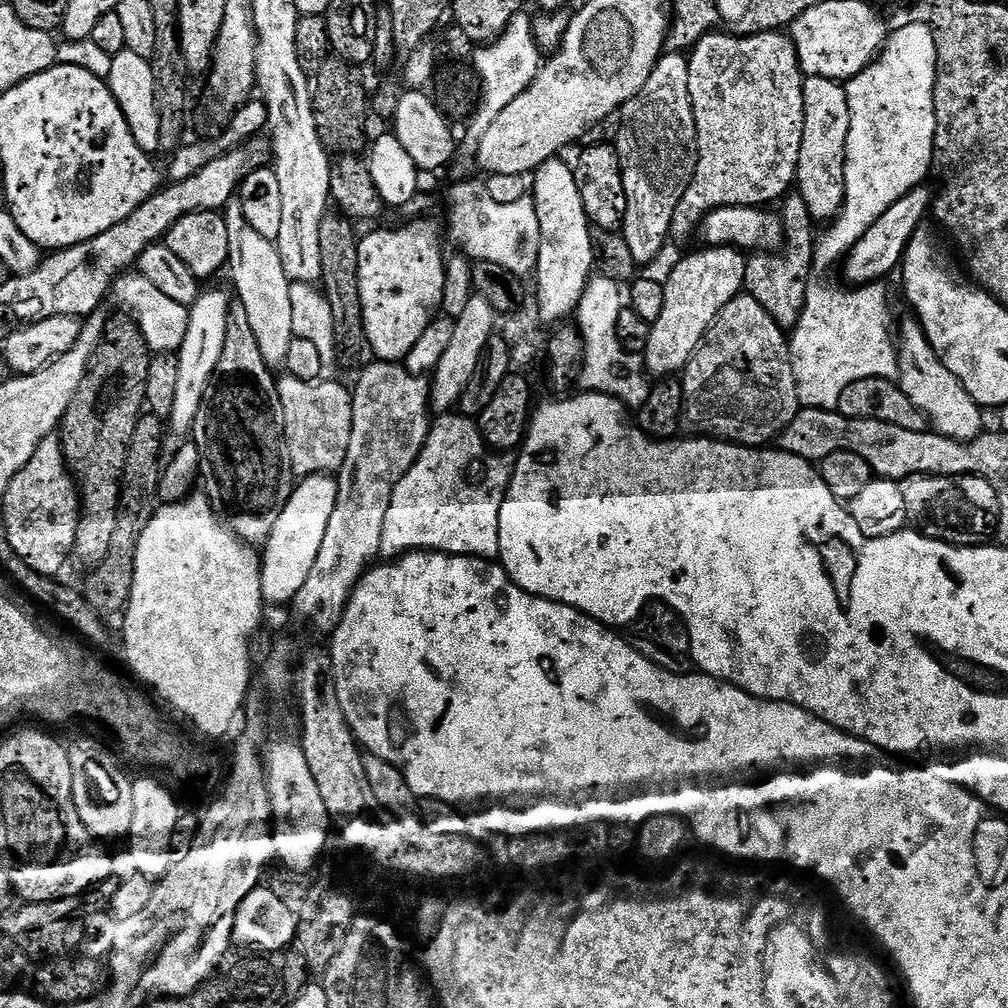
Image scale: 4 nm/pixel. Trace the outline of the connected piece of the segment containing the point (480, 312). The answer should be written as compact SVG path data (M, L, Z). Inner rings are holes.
M473 294L466 310L454 317L454 334L450 338L448 349L442 353L438 366L430 376L430 408L436 414L448 414L459 405L462 390L466 390L478 362L486 350L486 342L494 335L497 313L493 312L486 298Z

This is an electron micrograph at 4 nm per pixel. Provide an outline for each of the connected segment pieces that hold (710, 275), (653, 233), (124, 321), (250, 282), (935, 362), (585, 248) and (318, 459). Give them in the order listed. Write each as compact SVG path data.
M704 246L701 252L692 252L685 260L676 264L676 269L663 281L666 302L662 306L662 314L658 314L658 322L652 324L650 342L644 351L644 366L656 378L668 378L673 374L683 373L698 346L704 341L704 335L710 330L718 314L735 296L741 295L746 274L746 256L741 249L731 246Z
M679 52L661 55L650 78L646 78L646 86L642 86L642 90L624 104L618 115L620 133L616 135L614 147L620 156L626 190L626 218L622 234L626 238L626 246L630 246L630 254L634 254L636 265L644 266L663 250L664 243L669 243L674 210L678 210L678 202L682 202L682 194L686 194L698 166L698 138L690 102L688 56Z
M119 314L105 319L104 333L88 363L86 374L74 390L74 398L70 398L70 406L60 419L58 435L60 445L69 469L76 478L80 494L80 521L76 535L75 559L87 566L95 566L106 558L106 550L110 550L110 542L114 538L114 530L118 530L118 522L122 511L120 505L120 483L124 480L124 468L129 467L128 453L134 438L134 426L146 408L146 382L150 374L150 362L153 353L148 350L148 343L136 321L127 314Z
M232 199L228 207L223 209L222 215L230 244L226 268L229 273L232 271L232 284L236 287L235 299L246 310L246 322L250 322L250 330L254 330L254 338L258 338L258 350L262 350L262 358L266 358L269 368L279 369L286 362L286 356L290 354L290 342L295 337L290 306L293 281L289 280L282 266L282 258L275 243L262 238L262 234L258 234L258 230L246 222L240 199Z
M915 318L909 320L909 324L904 328L904 337L899 337L898 340L900 388L906 394L906 398L914 402L914 406L928 420L929 425L941 436L965 442L975 440L981 432L985 431L985 413L980 405L974 402L974 398L970 398L962 382L958 382L958 378L954 378L954 374L946 370L946 366L930 346L928 336L924 333L919 320Z
M563 159L547 160L534 173L531 197L536 203L540 227L540 249L536 255L534 297L545 325L557 323L556 316L569 315L580 304L589 280L594 275L596 254L592 251L592 228L578 194L575 171L563 164Z
M288 373L277 379L288 457L293 475L298 478L339 473L349 450L353 430L352 394L340 383L326 381L309 382Z

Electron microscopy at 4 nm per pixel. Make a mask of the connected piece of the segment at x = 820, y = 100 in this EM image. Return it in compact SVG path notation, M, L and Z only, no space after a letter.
M810 76L804 82L804 125L802 126L802 150L798 154L795 187L806 202L813 221L835 220L844 205L846 194L846 138L850 134L850 106L848 89L839 80Z

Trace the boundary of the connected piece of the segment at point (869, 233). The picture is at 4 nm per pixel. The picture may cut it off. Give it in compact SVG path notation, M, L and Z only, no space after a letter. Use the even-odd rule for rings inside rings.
M921 186L898 198L898 202L894 202L894 206L890 206L890 210L886 210L886 214L882 214L882 218L878 218L878 222L874 222L874 226L870 226L870 230L866 230L862 238L858 238L856 245L850 249L842 261L844 276L848 279L845 281L849 285L875 285L883 281L880 280L883 276L888 276L895 268L897 271L901 267L908 243L925 223L924 215L927 212L929 215L934 204L933 193L931 191L928 193L926 189L927 187Z

